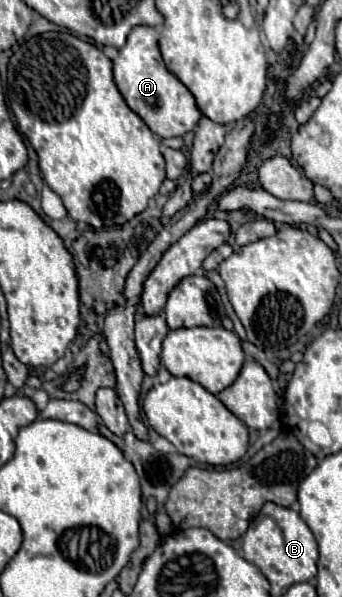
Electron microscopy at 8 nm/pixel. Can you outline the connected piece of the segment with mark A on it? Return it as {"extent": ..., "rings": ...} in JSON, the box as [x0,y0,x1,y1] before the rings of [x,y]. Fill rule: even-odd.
{"extent":[113,27,201,137],"rings":[[[135,27],[127,35],[127,43],[119,49],[119,55],[113,59],[115,85],[121,91],[127,105],[147,123],[147,127],[159,137],[181,137],[193,129],[201,119],[201,113],[195,105],[189,89],[167,71],[163,57],[157,47],[157,31],[153,27]]]}

